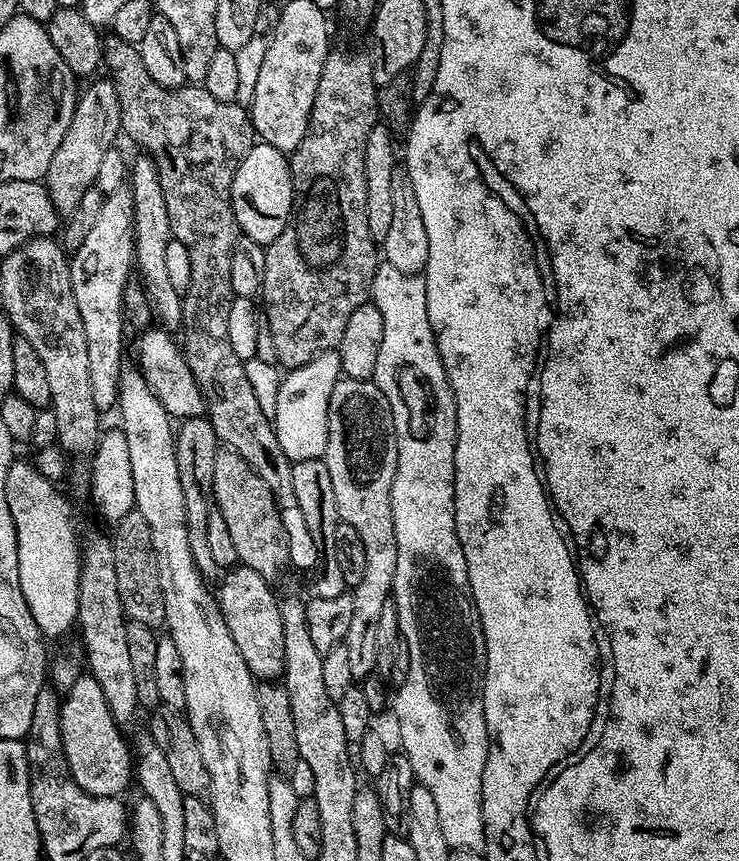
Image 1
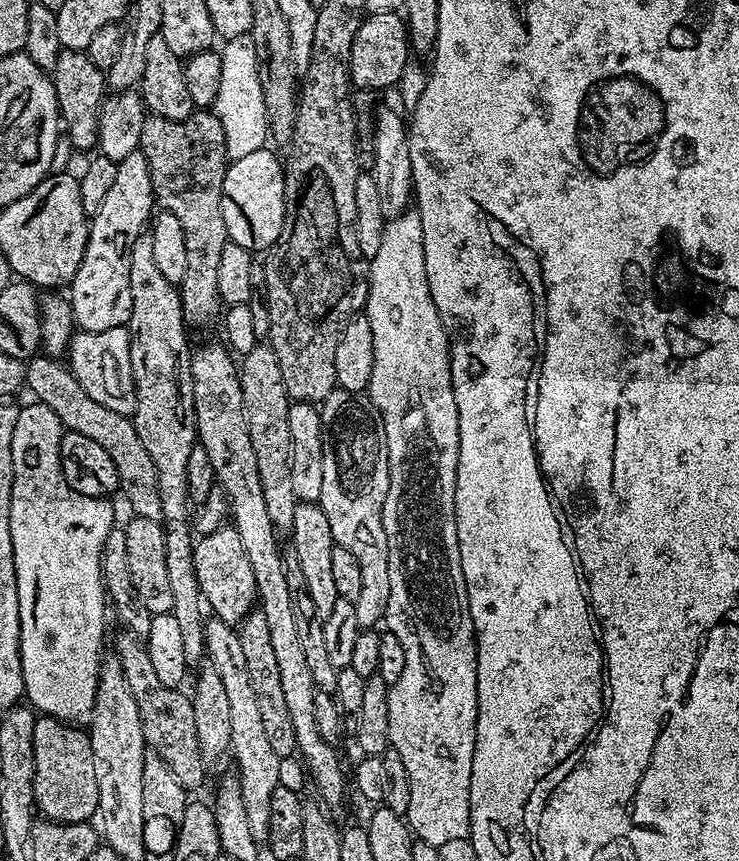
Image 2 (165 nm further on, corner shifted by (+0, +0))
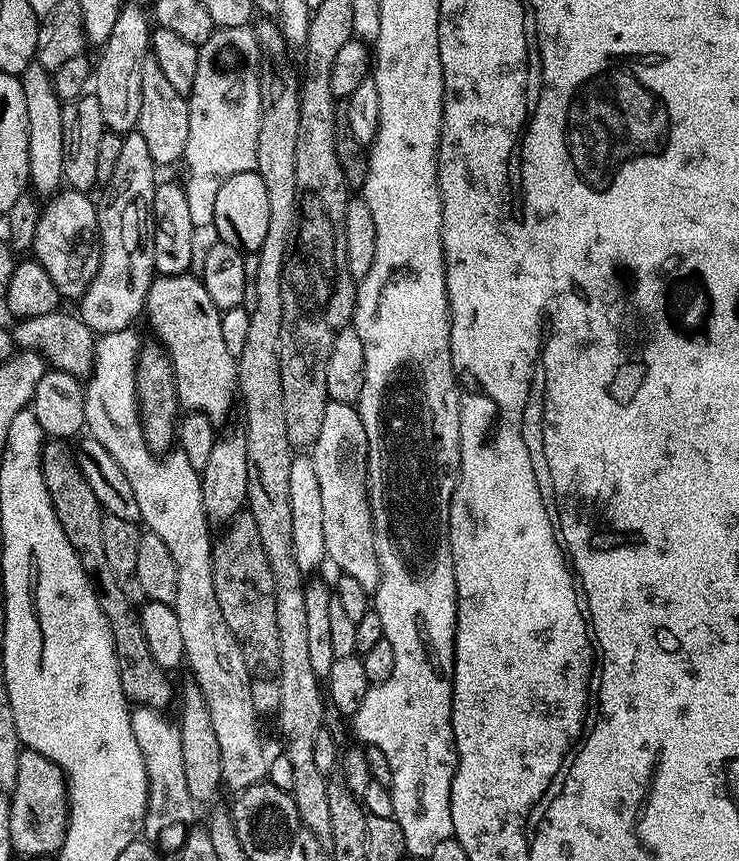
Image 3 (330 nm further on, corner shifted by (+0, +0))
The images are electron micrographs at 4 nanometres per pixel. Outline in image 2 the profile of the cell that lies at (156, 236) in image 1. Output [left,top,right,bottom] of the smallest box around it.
[126,234,206,666]

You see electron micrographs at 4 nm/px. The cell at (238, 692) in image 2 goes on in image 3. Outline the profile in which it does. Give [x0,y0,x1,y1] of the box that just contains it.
[84,327,278,793]

